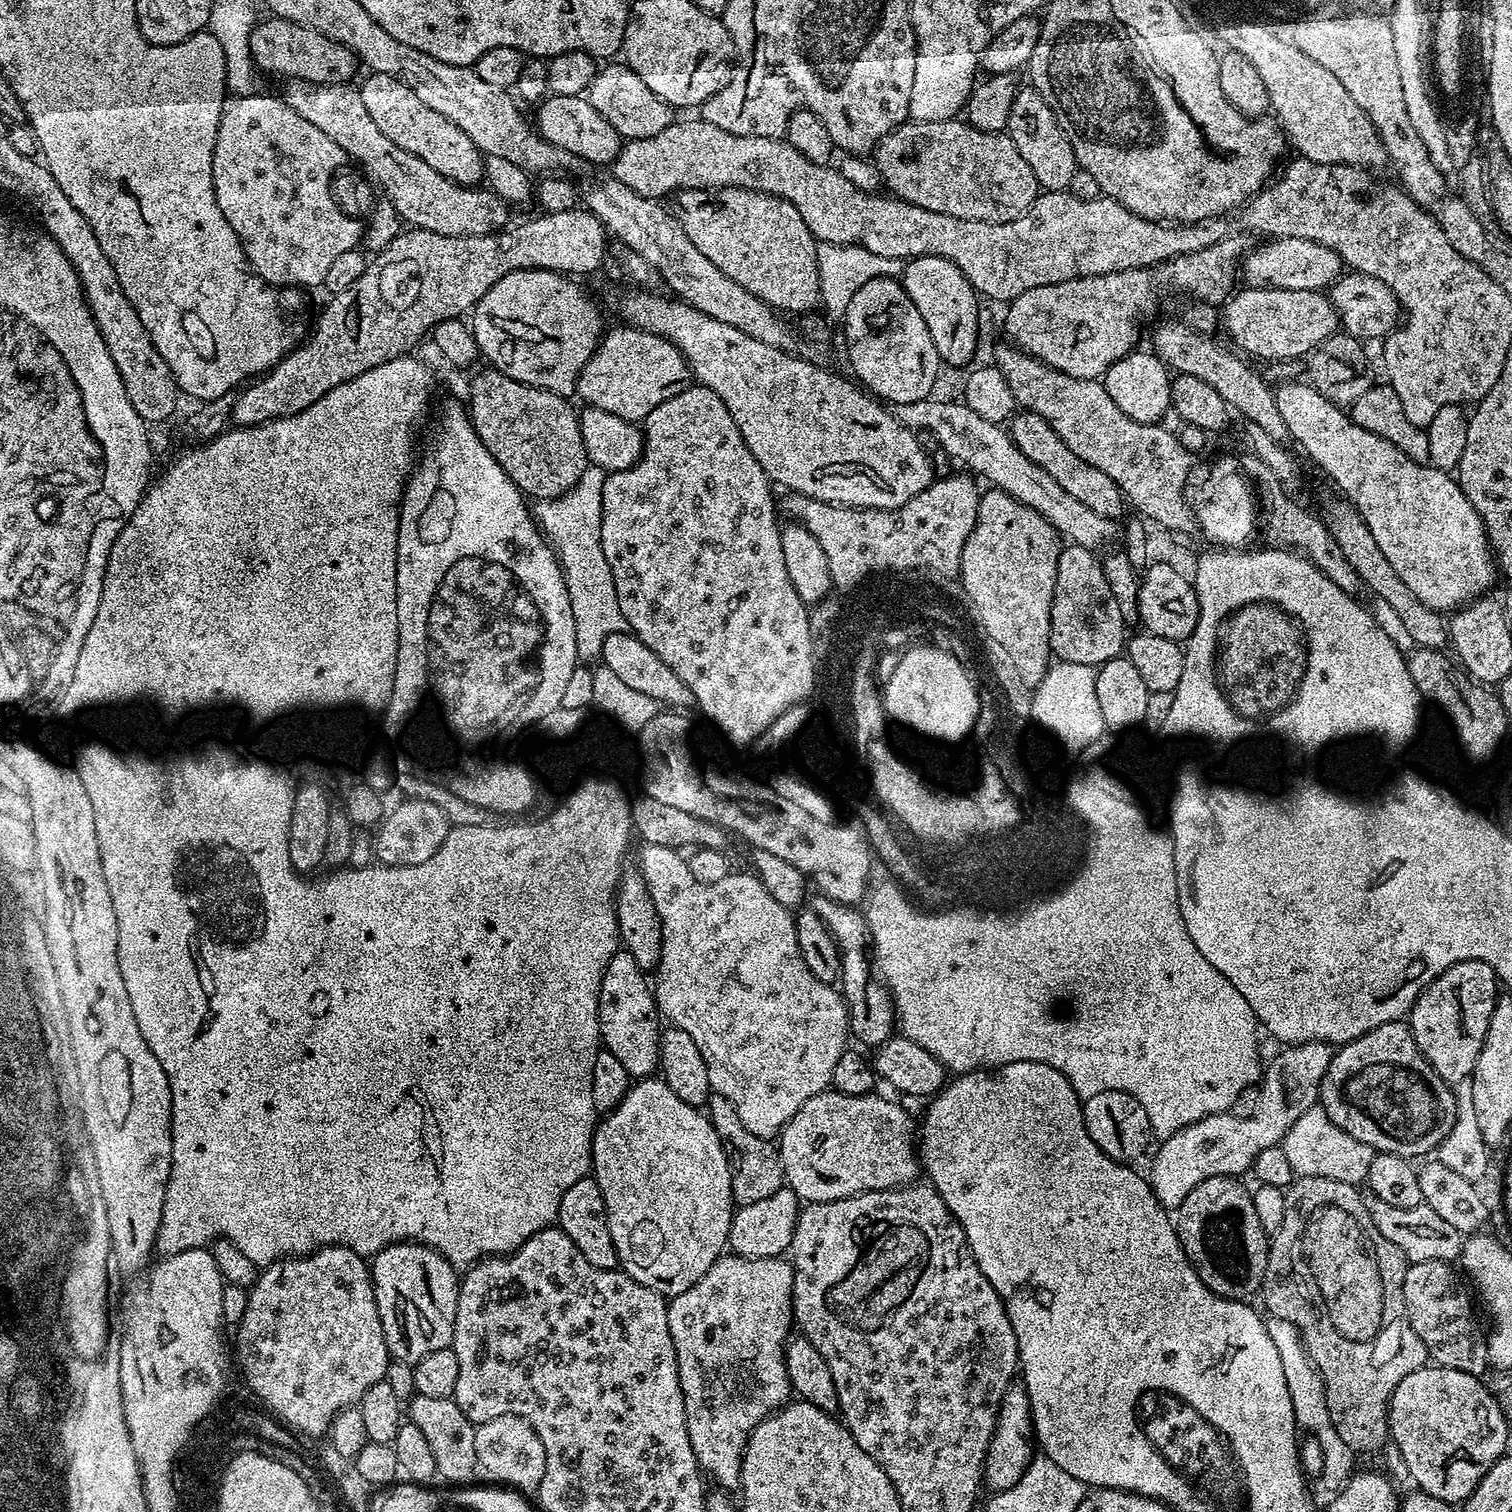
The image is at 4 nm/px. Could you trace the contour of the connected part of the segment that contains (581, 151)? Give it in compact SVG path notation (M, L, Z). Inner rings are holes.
M549 95L540 101L535 112L534 127L540 136L546 138L546 142L582 158L587 164L608 166L620 153L622 138L618 134L618 130L614 130L614 126L610 126L610 122L606 122L606 118L602 118L602 114L598 114L598 110L594 110L594 106L590 106L587 95Z

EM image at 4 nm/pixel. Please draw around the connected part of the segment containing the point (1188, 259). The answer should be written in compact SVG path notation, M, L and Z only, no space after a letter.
M1225 235L1224 239L1214 246L1206 246L1197 252L1164 260L1149 268L1118 270L1114 274L1097 276L1079 276L1077 280L1067 280L1050 286L1034 286L1034 290L1018 294L1018 298L1014 298L1007 305L1008 313L1004 316L1004 328L1008 331L1007 339L1054 370L1070 374L1070 378L1100 380L1110 370L1110 366L1114 366L1114 362L1128 356L1139 345L1136 343L1140 340L1140 323L1159 310L1160 299L1167 292L1181 292L1185 298L1211 306L1223 305L1233 295L1237 287L1236 280L1238 284L1238 269L1241 267L1242 257L1254 247L1251 235L1240 235L1244 236Z

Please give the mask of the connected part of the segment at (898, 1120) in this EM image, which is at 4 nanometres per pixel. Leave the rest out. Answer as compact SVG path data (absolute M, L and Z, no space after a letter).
M825 1090L806 1101L802 1110L798 1110L798 1114L794 1114L790 1122L786 1122L778 1137L780 1161L784 1167L785 1185L801 1201L821 1204L847 1196L857 1196L859 1192L880 1192L884 1188L898 1188L917 1179L921 1171L917 1129L914 1124L912 1128L912 1120L902 1105L876 1095L851 1096L835 1090Z

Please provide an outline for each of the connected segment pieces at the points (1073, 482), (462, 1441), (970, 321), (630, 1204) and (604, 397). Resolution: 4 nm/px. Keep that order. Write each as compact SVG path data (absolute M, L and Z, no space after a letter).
M1021 411L1011 417L1011 424L1010 435L1018 450L1022 450L1022 454L1026 454L1030 462L1042 466L1042 470L1046 470L1046 474L1050 474L1050 478L1054 478L1054 482L1058 482L1058 486L1066 490L1066 494L1072 495L1078 502L1083 502L1088 509L1094 510L1094 514L1102 514L1112 520L1119 517L1122 493L1114 478L1110 478L1110 474L1102 474L1098 466L1082 462L1082 458L1078 458L1078 454L1074 454L1074 450L1070 450L1070 446L1066 446L1066 442L1062 442L1058 434L1054 434L1046 418L1033 412Z
M414 1395L406 1404L407 1419L422 1435L428 1439L430 1450L434 1454L434 1462L438 1466L437 1477L441 1481L449 1480L452 1486L464 1486L473 1479L476 1473L475 1450L473 1441L470 1439L476 1432L477 1425L473 1424L466 1414L456 1405L455 1399L426 1398L425 1396Z
M915 256L903 268L902 283L906 294L910 302L918 306L918 314L922 314L930 338L934 338L934 350L938 350L941 361L952 368L971 365L976 343L980 340L980 308L976 305L978 293L970 286L962 270L958 270L954 262L937 256Z
M640 1078L629 1087L627 1094L622 1098L622 1102L618 1102L618 1106L613 1108L597 1123L595 1132L592 1133L592 1171L591 1175L598 1182L598 1190L602 1190L602 1198L606 1206L606 1218L610 1226L610 1238L614 1238L614 1250L616 1251L616 1259L619 1267L630 1278L634 1278L634 1282L638 1282L642 1286L646 1286L650 1290L654 1290L659 1296L671 1298L682 1294L682 1290L690 1290L690 1286L694 1286L694 1282L698 1282L698 1278L702 1278L702 1274L706 1274L706 1270L710 1270L710 1266L714 1266L714 1262L722 1255L725 1249L728 1248L728 1235L730 1234L730 1222L734 1211L734 1201L732 1199L732 1191L730 1190L730 1166L728 1159L724 1153L722 1142L718 1138L718 1134L714 1130L714 1126L709 1122L707 1115L697 1105L687 1104L682 1102L682 1098L678 1098L678 1094L674 1094L674 1090L670 1090L670 1086L663 1078Z
M623 326L605 331L600 345L594 350L594 354L586 362L584 369L580 371L580 377L576 383L575 395L581 396L583 402L589 408L606 410L606 414L618 414L618 418L626 418L633 422L642 422L654 410L654 406L662 406L666 398L674 398L690 383L690 373L686 358L678 350L678 346L670 343L665 336L659 336L653 332L643 332L640 328Z

